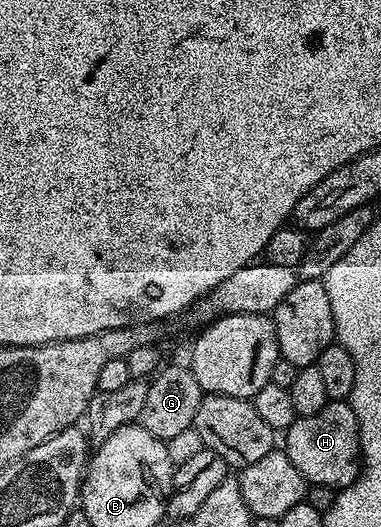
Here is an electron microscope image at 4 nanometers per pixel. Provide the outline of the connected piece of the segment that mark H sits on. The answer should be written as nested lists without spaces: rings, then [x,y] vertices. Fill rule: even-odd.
[[[330,400],[313,416],[296,417],[295,423],[285,431],[282,449],[293,460],[293,468],[301,472],[310,485],[329,485],[336,492],[353,484],[361,473],[359,453],[359,421],[353,414],[350,401],[332,402]]]

